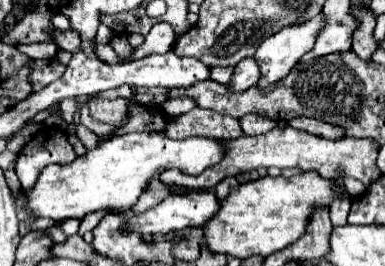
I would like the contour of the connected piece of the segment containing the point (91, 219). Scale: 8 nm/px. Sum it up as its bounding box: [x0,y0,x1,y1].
[78,210,110,236]

